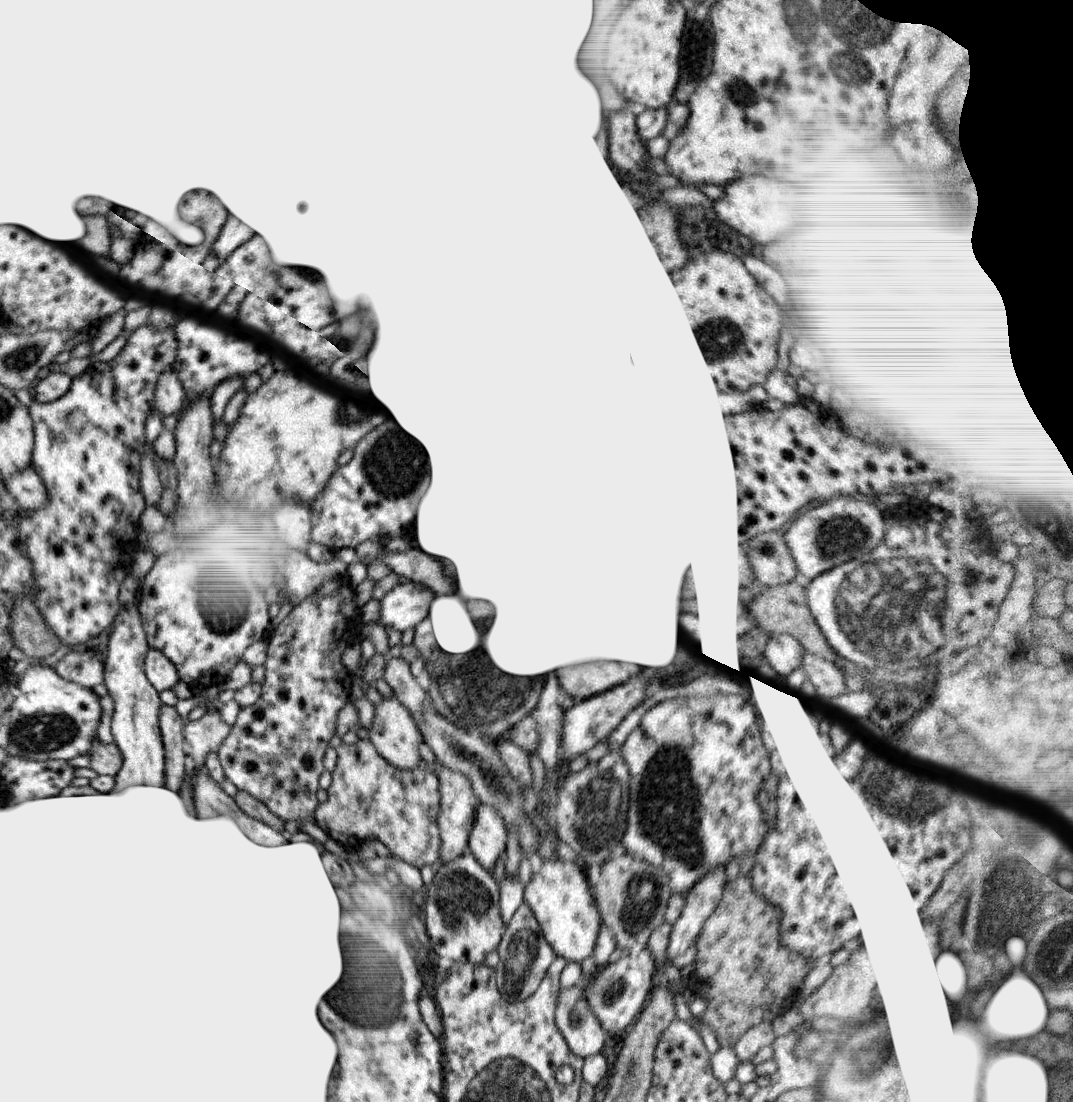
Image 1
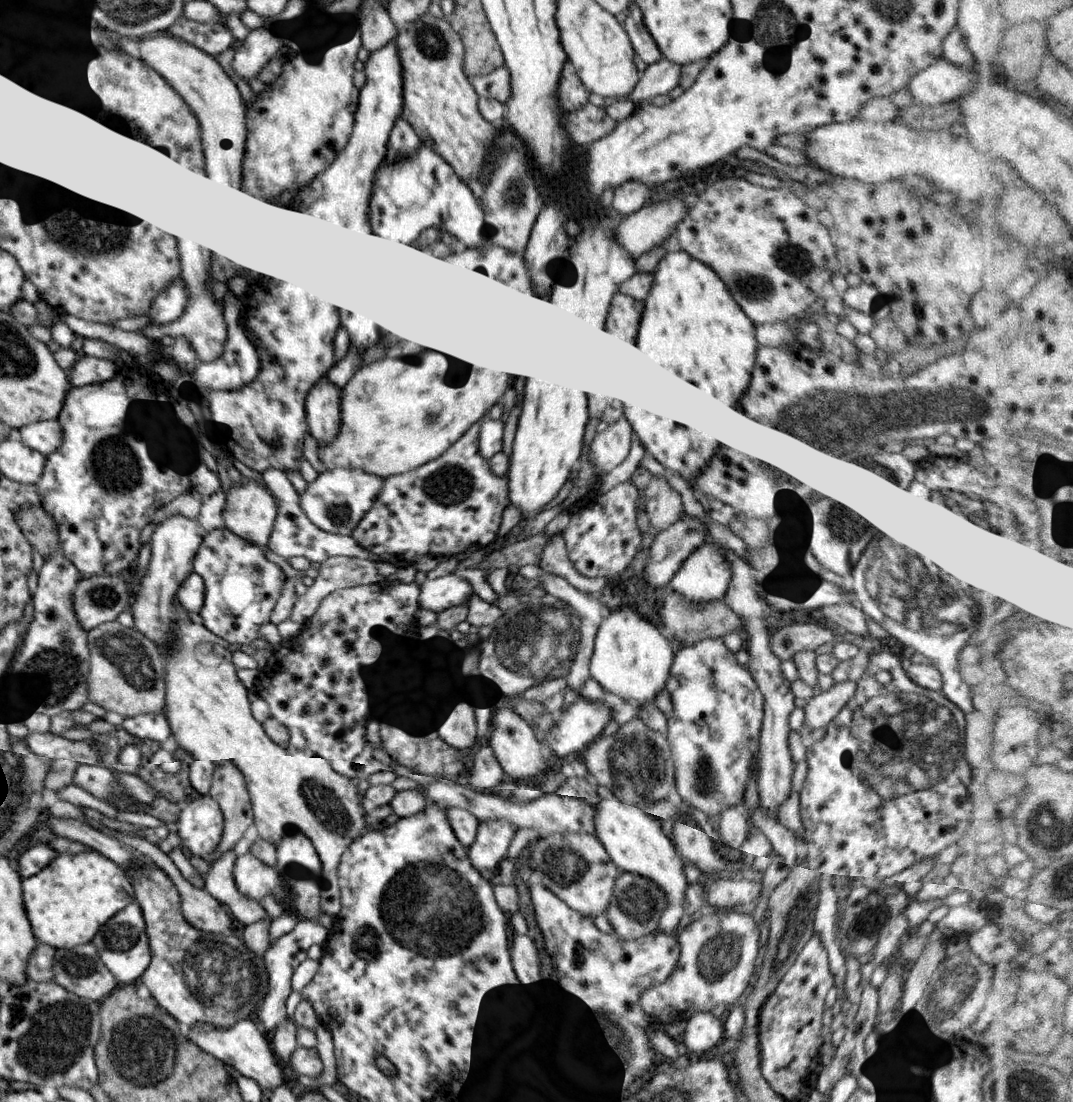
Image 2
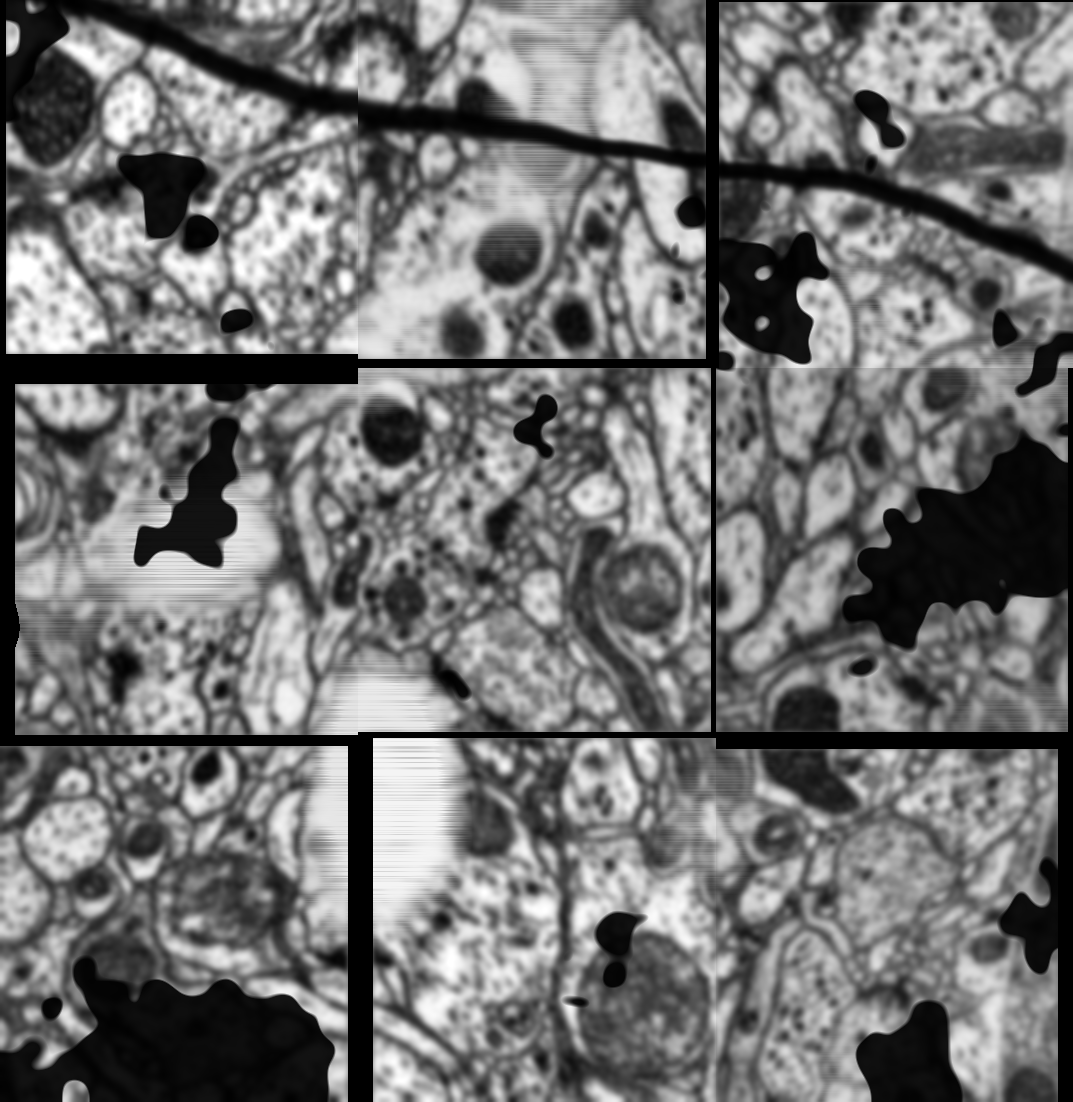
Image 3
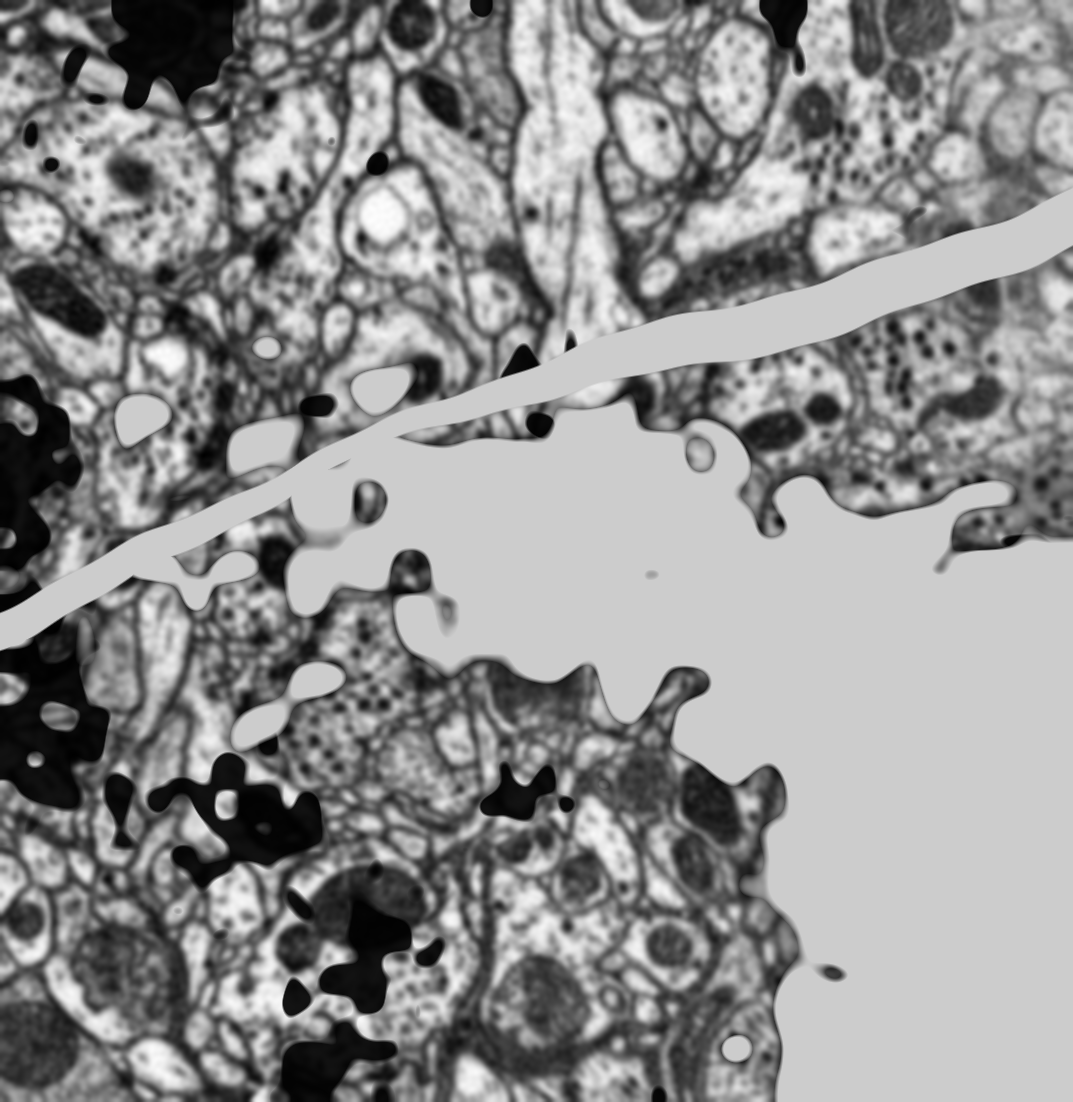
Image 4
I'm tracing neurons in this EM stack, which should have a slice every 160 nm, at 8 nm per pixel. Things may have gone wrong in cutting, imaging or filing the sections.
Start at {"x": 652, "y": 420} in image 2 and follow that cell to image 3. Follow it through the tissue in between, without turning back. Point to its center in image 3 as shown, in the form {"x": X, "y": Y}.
{"x": 815, "y": 363}

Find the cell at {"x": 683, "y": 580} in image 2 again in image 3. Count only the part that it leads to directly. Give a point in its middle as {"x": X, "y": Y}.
{"x": 830, "y": 492}

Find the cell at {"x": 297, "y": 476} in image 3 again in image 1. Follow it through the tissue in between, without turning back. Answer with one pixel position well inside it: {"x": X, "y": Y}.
{"x": 171, "y": 722}

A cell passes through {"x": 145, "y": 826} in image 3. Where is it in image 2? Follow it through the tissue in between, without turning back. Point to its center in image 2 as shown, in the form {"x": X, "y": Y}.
{"x": 123, "y": 944}

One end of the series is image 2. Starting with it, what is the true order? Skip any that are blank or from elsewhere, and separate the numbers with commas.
2, 4, 1, 3

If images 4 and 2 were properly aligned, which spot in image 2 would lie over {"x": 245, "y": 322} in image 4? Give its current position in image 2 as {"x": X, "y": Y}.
{"x": 216, "y": 375}

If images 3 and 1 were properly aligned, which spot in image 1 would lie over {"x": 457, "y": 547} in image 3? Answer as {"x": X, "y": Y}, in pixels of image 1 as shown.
{"x": 305, "y": 698}

